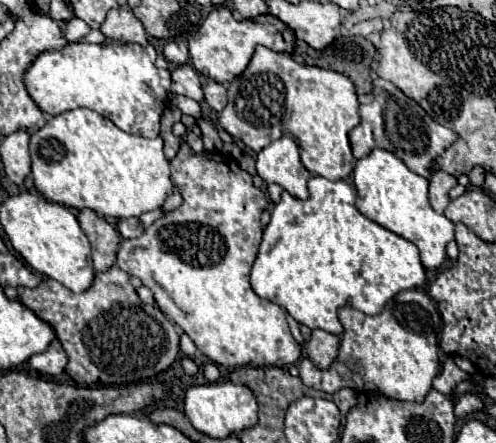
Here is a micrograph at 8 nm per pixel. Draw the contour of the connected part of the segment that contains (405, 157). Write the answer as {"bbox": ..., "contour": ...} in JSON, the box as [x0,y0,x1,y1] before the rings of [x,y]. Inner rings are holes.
{"bbox":[348,87,458,213],"contour":[[[386,87],[372,99],[372,103],[360,105],[360,125],[354,127],[348,137],[350,137],[350,147],[352,147],[352,153],[356,159],[368,155],[372,147],[382,147],[382,149],[396,153],[396,157],[400,157],[414,173],[420,173],[422,177],[426,177],[430,181],[430,205],[438,213],[442,213],[446,209],[446,205],[450,203],[448,191],[458,181],[444,171],[432,171],[430,165],[448,145],[452,145],[456,141],[456,133],[452,133],[452,129],[446,129],[446,127],[438,125],[436,121],[432,121],[424,113],[424,109],[420,109],[420,105],[416,105],[416,101],[408,99],[396,87]]]}

